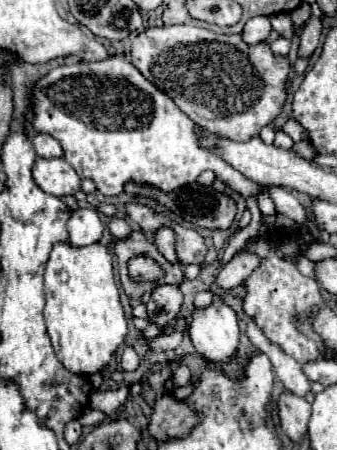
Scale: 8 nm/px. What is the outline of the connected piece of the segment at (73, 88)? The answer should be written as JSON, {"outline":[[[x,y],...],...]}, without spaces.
{"outline":[[[109,55],[103,61],[79,61],[71,65],[61,65],[57,69],[51,69],[49,75],[45,75],[37,85],[35,85],[35,105],[33,105],[33,117],[31,123],[39,133],[49,133],[55,137],[63,151],[65,151],[65,161],[73,165],[79,177],[89,177],[95,181],[97,191],[101,191],[107,197],[115,197],[123,193],[125,183],[133,181],[137,185],[153,185],[161,189],[163,193],[171,193],[183,185],[195,183],[197,177],[203,171],[213,171],[219,181],[223,181],[231,191],[239,193],[243,199],[249,197],[259,197],[261,191],[267,191],[275,203],[277,213],[283,213],[297,221],[299,225],[305,223],[305,207],[289,195],[287,189],[283,187],[261,187],[253,179],[245,179],[241,171],[229,167],[221,155],[215,153],[215,147],[203,147],[201,139],[205,133],[193,123],[163,91],[159,91],[153,83],[149,83],[137,67],[125,57],[125,55]]]}

